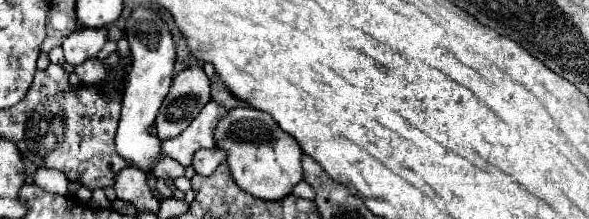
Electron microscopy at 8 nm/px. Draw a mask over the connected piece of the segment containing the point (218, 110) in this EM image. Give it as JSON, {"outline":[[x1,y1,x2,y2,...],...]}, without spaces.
{"outline":[[216,102,206,104,206,108,202,108,200,116,194,122,190,122,190,126,180,136,162,140,160,150,164,152,164,156,178,160,182,166,190,166,196,150,214,148,212,130,214,130,214,124,218,124,218,120,224,114,226,114,226,108,218,106]]}

